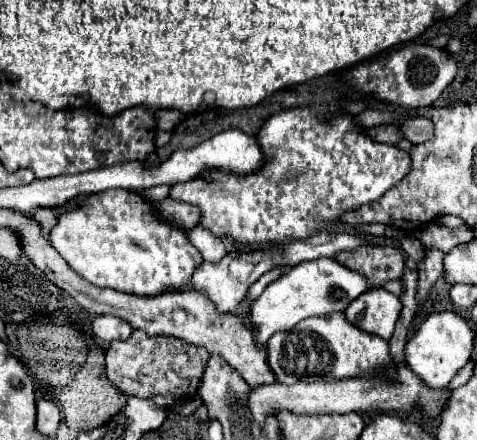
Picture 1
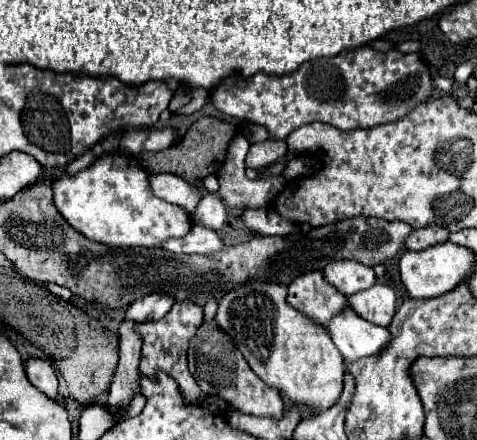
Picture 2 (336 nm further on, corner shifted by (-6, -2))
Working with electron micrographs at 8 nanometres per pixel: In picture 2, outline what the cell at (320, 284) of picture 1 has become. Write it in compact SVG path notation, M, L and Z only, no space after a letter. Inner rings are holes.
M339 259L339 261L327 263L327 267L323 269L323 275L345 297L349 297L357 291L363 291L375 283L375 273L371 267L349 261L349 259Z

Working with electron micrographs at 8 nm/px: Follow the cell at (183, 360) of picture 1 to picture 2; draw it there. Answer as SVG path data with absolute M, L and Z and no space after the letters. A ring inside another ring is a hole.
M179 301L173 305L173 309L159 321L147 321L139 323L135 329L143 335L143 349L141 349L141 371L145 375L153 375L153 371L167 371L181 387L183 397L189 403L203 403L205 393L199 389L197 381L191 377L187 369L187 347L191 335L195 335L195 329L199 329L199 321L203 321L203 307L191 301Z

